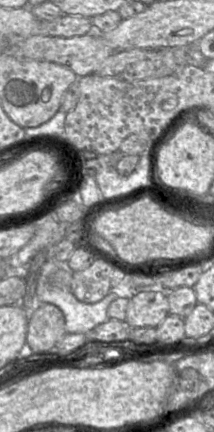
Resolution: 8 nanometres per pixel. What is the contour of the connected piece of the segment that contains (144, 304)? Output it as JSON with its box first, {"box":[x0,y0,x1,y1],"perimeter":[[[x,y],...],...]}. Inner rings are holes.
{"box":[125,291,168,328],"perimeter":[[[144,291],[129,299],[125,321],[131,328],[156,328],[168,315],[167,294],[159,291]]]}

